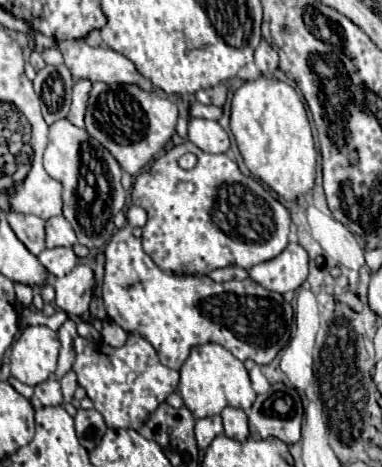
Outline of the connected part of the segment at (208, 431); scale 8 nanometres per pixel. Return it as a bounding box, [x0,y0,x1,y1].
[195,415,223,449]

